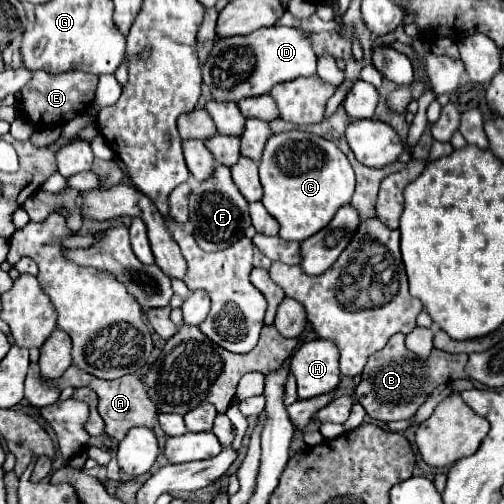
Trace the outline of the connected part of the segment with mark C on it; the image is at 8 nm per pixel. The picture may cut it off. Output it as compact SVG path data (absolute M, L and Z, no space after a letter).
M299 130L275 134L267 140L259 176L265 190L263 206L281 224L279 236L297 242L325 228L335 212L351 202L355 188L355 174L347 156L333 142Z

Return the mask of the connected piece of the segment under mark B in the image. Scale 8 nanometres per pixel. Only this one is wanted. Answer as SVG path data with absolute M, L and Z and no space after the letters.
M395 334L383 350L369 356L361 372L361 382L355 386L355 400L373 420L409 420L417 412L417 408L429 398L431 390L435 390L443 382L465 378L465 364L465 354L455 354L453 358L451 354L445 354L441 350L431 350L429 358L423 360L405 348L403 334Z

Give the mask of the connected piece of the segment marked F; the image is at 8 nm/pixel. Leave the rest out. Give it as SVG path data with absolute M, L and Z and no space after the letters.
M217 166L209 182L201 182L189 198L189 224L193 226L193 236L205 252L217 252L233 246L245 236L245 230L251 226L249 202L237 190L231 170L227 166Z

